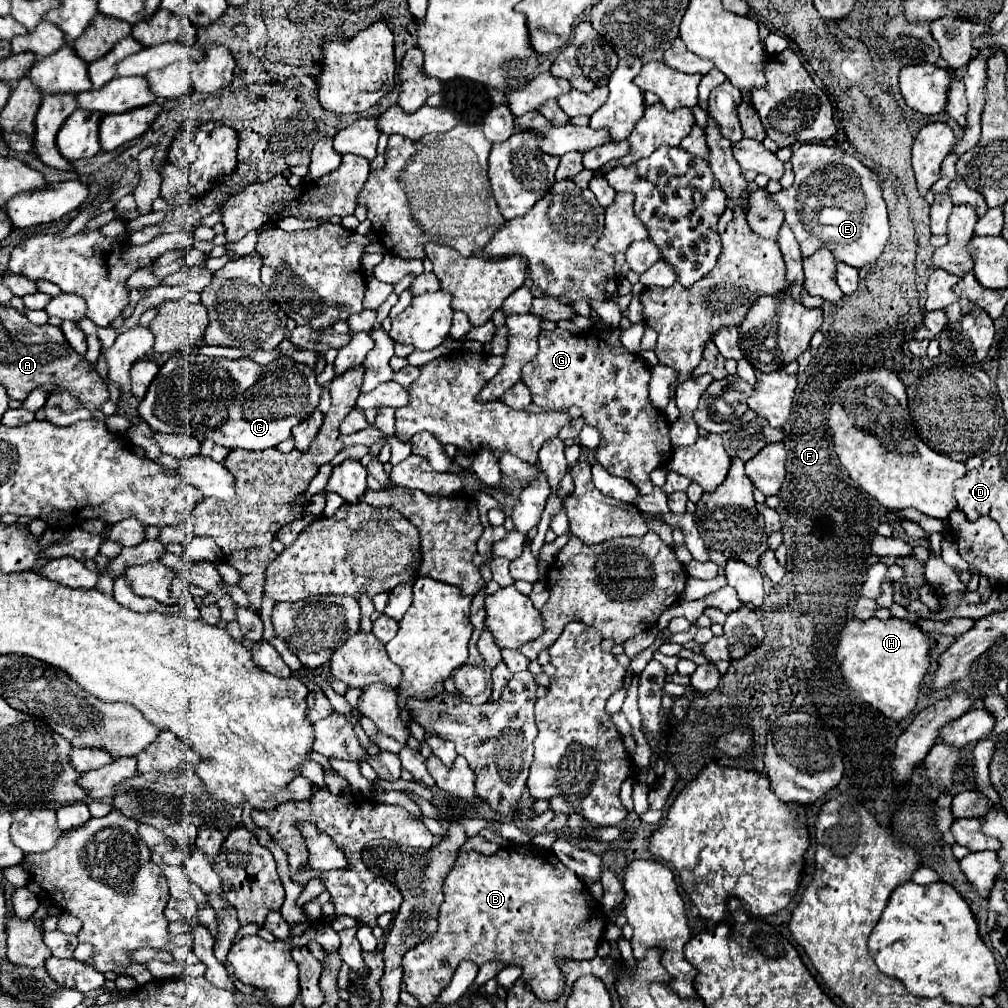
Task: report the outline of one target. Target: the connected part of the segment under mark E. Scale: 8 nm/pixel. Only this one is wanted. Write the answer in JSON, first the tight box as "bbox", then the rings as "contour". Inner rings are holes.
{"bbox":[772,144,890,268],"contour":[[[794,144],[790,160],[796,180],[790,188],[772,194],[772,198],[784,210],[784,222],[792,228],[802,248],[802,256],[806,258],[826,246],[836,260],[846,262],[848,266],[862,268],[864,264],[874,262],[890,238],[888,214],[878,176],[852,154],[826,144]],[[844,172],[848,174],[848,184],[822,184],[832,182],[832,178],[840,178],[842,182]]]}

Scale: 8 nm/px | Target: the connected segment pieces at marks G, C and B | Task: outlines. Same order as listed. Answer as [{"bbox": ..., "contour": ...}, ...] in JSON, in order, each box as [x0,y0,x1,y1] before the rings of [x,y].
[{"bbox":[522,326,672,494],"contour":[[[592,326],[590,330],[582,334],[572,334],[570,330],[554,330],[538,336],[540,350],[536,358],[522,368],[522,382],[530,388],[532,402],[536,406],[542,406],[544,410],[568,410],[570,406],[578,406],[582,410],[582,420],[588,426],[594,426],[602,440],[600,446],[596,448],[596,462],[604,466],[606,472],[612,476],[622,476],[630,480],[640,494],[650,494],[652,492],[652,482],[648,474],[660,466],[666,466],[666,462],[672,456],[672,446],[670,446],[670,436],[668,436],[668,422],[664,414],[656,408],[652,408],[648,400],[648,382],[650,382],[650,368],[646,362],[638,356],[628,352],[620,344],[620,328],[596,328]]]},{"bbox":[138,354,322,450],"contour":[[[182,354],[172,356],[152,380],[142,406],[138,404],[140,416],[150,424],[154,432],[184,432],[196,436],[198,442],[210,438],[224,448],[242,448],[242,450],[268,450],[276,448],[282,440],[290,438],[290,430],[300,424],[310,412],[318,406],[322,394],[322,386],[316,384],[316,372],[310,370],[306,364],[296,364],[290,358],[280,358],[270,364],[258,364],[250,358],[210,358],[202,354]]]},{"bbox":[404,848,608,1004],"contour":[[[500,848],[492,856],[480,852],[462,852],[444,880],[444,902],[438,916],[438,932],[432,940],[422,942],[404,954],[404,984],[406,990],[422,1004],[434,1004],[438,994],[450,982],[452,970],[462,960],[484,964],[502,960],[506,964],[522,966],[522,978],[532,986],[536,996],[544,1002],[554,1002],[564,992],[564,976],[558,968],[560,958],[586,960],[596,956],[598,942],[608,924],[600,904],[588,892],[582,880],[570,872],[550,848],[540,848],[538,854],[520,854],[516,848]]]}]

